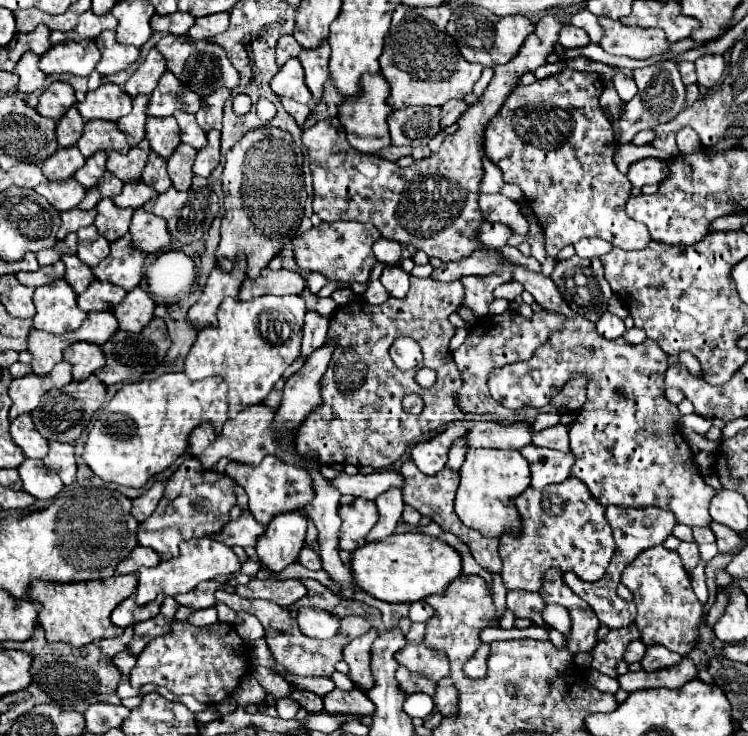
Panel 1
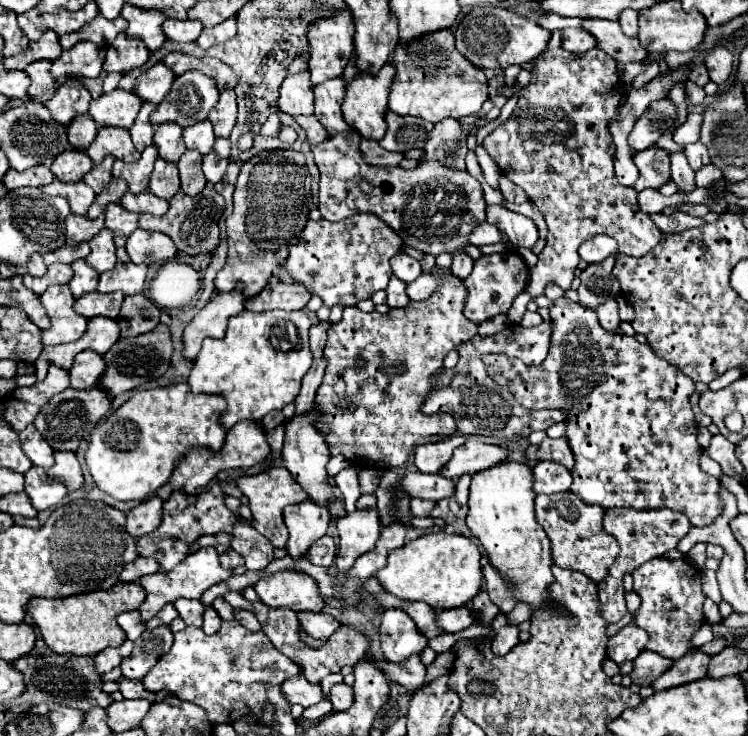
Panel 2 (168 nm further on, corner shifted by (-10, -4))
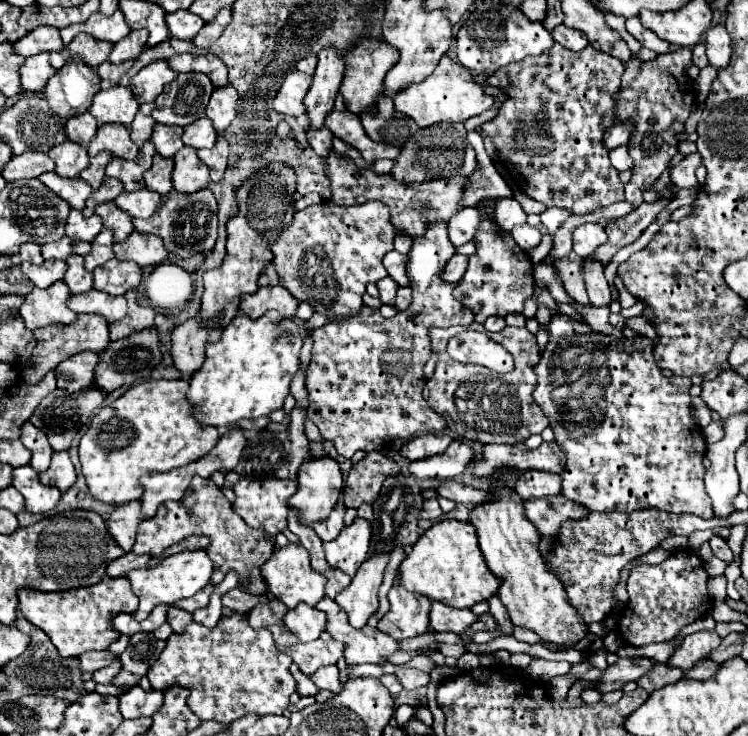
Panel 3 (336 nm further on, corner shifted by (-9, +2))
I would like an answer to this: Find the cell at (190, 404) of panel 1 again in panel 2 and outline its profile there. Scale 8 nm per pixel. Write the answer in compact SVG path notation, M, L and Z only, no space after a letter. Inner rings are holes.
M188 383L136 391L120 409L108 415L92 433L86 465L96 485L120 501L148 499L168 483L176 463L190 447L202 445L218 451L226 429L220 423L226 399L222 395L196 395Z

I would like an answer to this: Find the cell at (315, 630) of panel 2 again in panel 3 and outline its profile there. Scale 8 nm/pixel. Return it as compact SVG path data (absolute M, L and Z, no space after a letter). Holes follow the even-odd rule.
M299 603L295 609L289 609L283 617L285 627L303 643L319 639L319 635L325 631L325 613L311 605Z

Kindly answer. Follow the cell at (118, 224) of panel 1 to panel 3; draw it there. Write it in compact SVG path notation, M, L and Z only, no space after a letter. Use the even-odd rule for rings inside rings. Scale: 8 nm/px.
M107 201L107 203L97 205L97 207L95 207L95 213L101 217L103 227L113 231L113 241L115 241L115 243L125 241L125 239L133 233L131 217L129 217L125 211L117 209L117 205L115 205L113 201Z

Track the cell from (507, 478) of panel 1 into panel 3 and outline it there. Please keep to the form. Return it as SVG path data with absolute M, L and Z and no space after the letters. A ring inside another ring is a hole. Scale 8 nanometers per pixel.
M497 481L491 491L497 493L497 501L473 507L471 523L477 527L479 545L489 569L503 579L499 587L499 599L503 601L511 623L537 633L551 651L563 651L579 643L587 635L587 625L579 613L567 603L563 585L547 573L545 561L539 553L541 535L523 513L523 499L513 489Z

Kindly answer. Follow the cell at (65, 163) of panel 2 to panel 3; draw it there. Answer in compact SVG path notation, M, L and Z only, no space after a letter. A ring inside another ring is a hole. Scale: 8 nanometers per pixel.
M73 141L55 145L53 149L49 149L47 155L53 159L55 173L61 177L77 177L89 165L89 155L85 147Z

